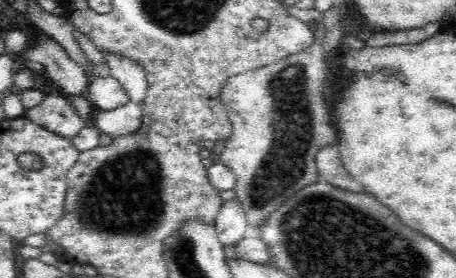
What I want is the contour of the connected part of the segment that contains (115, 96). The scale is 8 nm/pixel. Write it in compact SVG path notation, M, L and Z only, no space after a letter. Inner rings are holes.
M113 76L92 77L86 91L86 99L100 111L117 109L129 101L129 95L123 90L121 82Z

